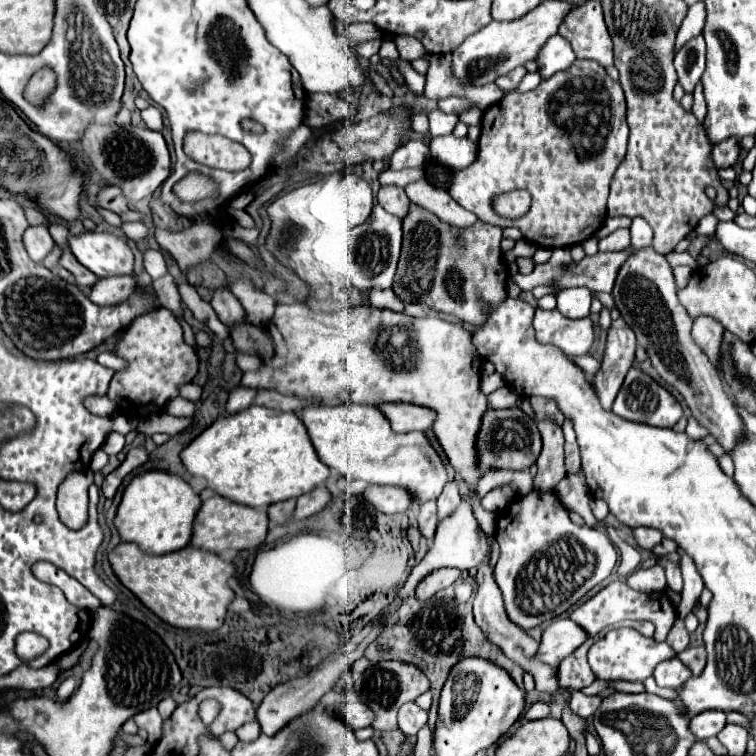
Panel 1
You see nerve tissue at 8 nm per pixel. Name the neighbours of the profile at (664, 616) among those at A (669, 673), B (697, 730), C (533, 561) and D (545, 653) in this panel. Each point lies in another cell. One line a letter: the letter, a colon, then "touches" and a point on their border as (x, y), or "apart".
A: apart
B: apart
C: touches (582, 598)
D: touches (577, 626)

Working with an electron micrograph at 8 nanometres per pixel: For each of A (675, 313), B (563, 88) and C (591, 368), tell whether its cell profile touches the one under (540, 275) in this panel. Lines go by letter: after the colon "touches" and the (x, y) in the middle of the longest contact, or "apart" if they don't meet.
A: touches (619, 267)
B: touches (560, 247)
C: apart

